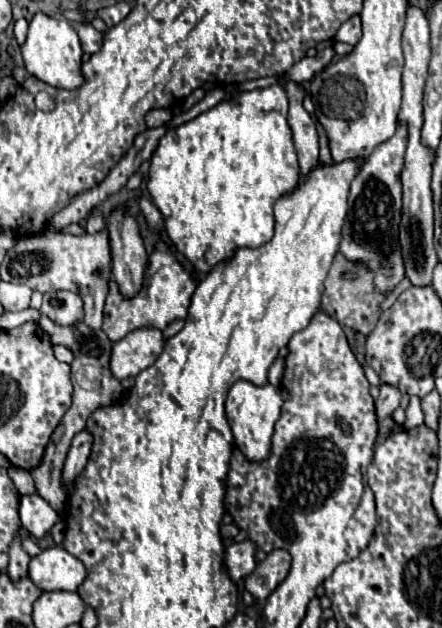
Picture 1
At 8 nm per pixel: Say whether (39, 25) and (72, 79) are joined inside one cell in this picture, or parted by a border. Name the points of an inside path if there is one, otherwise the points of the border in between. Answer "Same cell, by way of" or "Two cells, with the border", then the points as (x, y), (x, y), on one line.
Same cell, by way of (48, 44)

